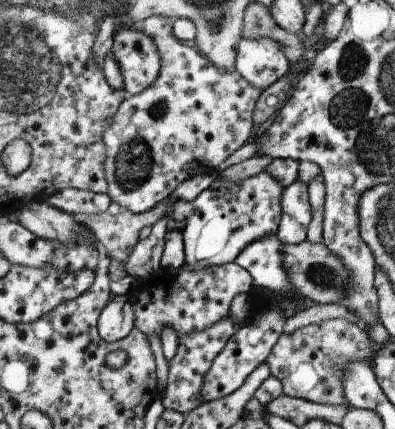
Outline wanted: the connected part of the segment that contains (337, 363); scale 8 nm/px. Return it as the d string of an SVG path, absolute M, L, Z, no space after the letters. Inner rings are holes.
M326 319L316 324L299 328L291 333L282 333L272 345L266 357L270 375L275 376L282 385L282 392L321 405L347 405L343 395L343 378L351 361L370 360L375 346L364 328L349 320Z

